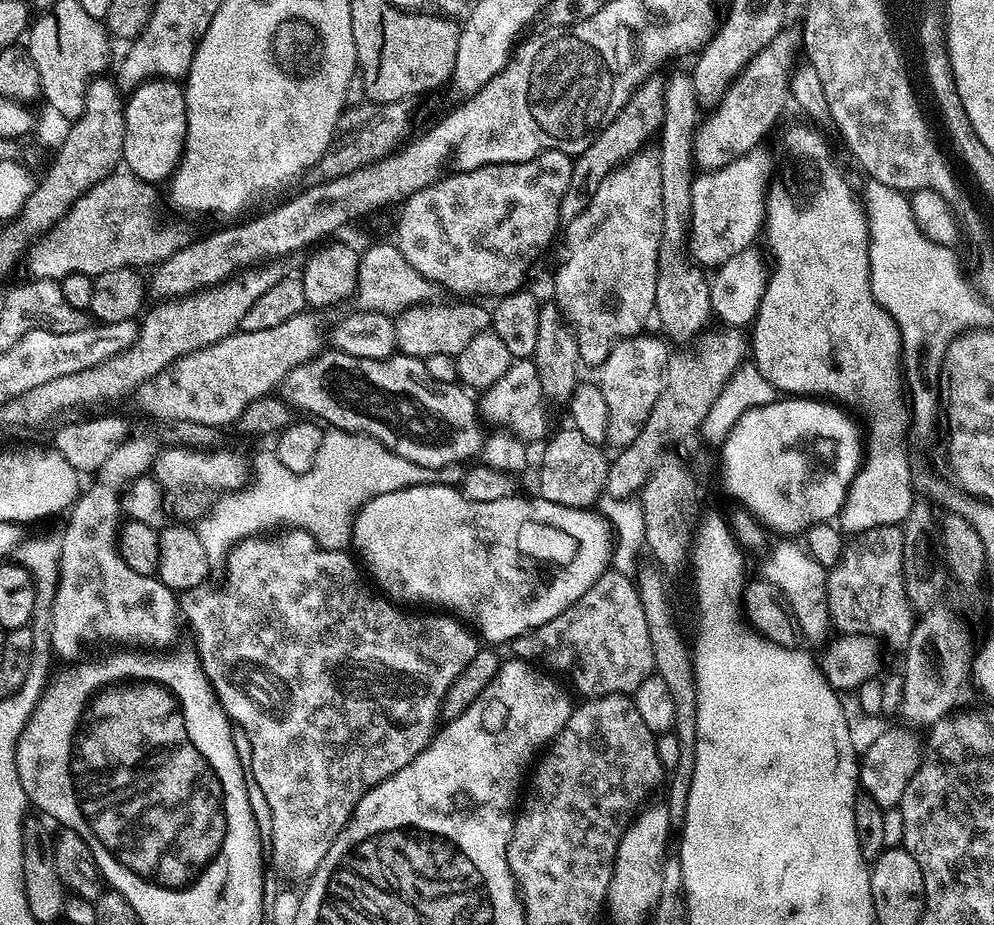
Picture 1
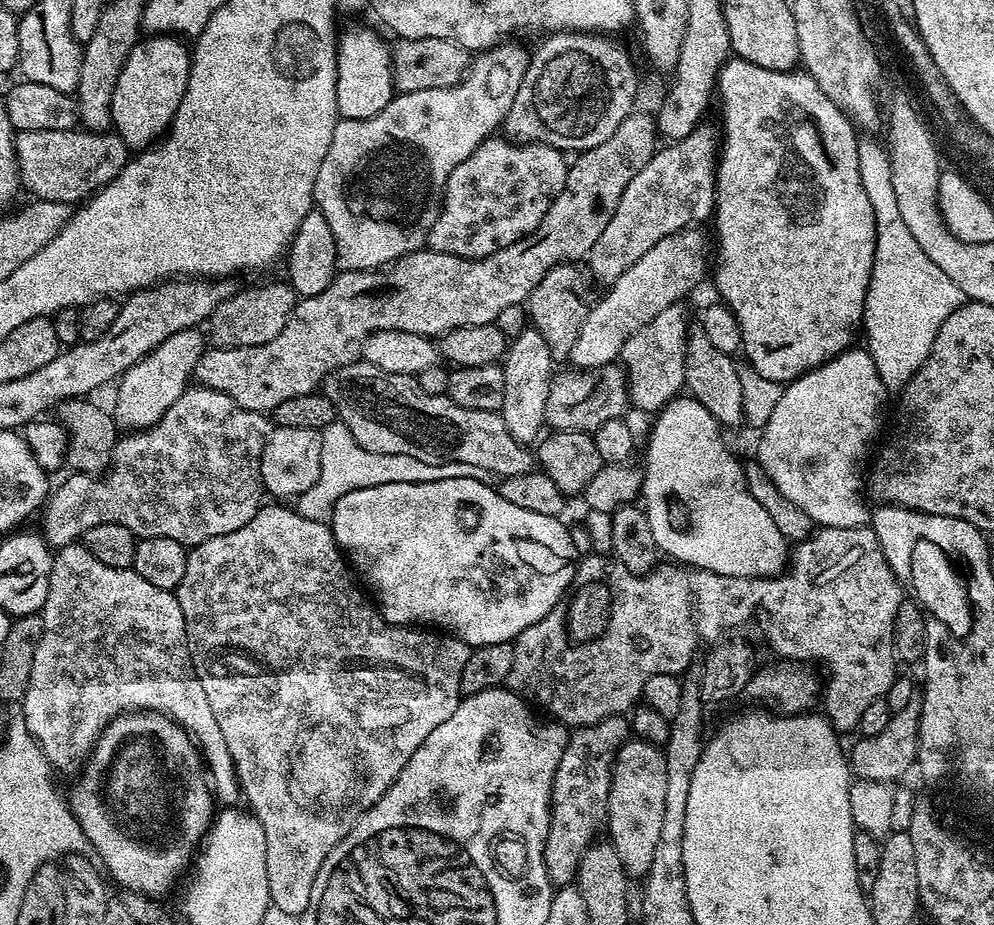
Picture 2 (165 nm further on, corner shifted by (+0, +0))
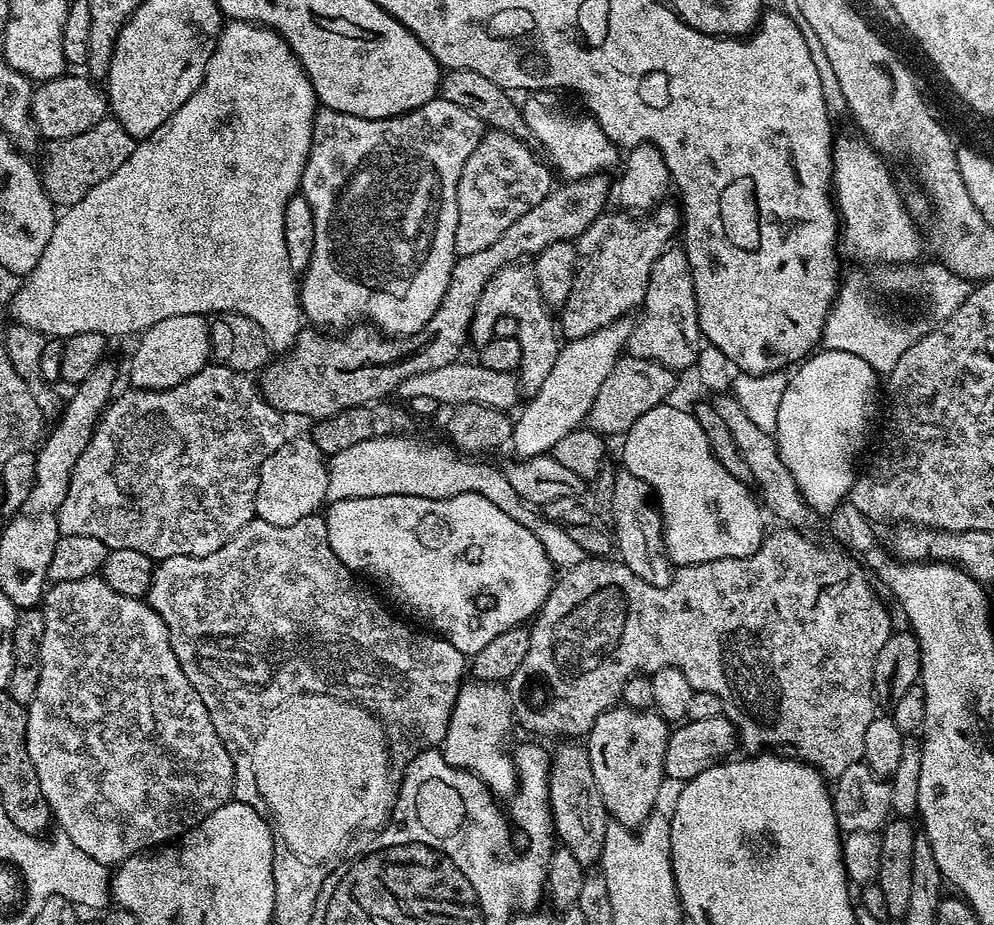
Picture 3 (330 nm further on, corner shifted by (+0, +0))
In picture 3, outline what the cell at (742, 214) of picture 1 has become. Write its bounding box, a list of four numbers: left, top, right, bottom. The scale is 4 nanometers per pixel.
[510,318,633,457]

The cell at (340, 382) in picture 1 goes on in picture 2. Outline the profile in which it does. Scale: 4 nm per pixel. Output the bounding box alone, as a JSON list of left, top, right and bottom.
[322,362,534,478]

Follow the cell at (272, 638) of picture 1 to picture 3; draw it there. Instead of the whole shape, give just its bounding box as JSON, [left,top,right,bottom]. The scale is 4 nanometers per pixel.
[146,515,466,860]

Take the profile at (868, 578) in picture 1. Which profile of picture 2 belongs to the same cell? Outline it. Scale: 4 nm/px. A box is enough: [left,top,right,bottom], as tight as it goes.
[506,526,906,734]

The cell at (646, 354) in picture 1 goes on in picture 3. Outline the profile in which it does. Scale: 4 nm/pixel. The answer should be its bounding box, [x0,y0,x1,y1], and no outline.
[626,246,702,370]

